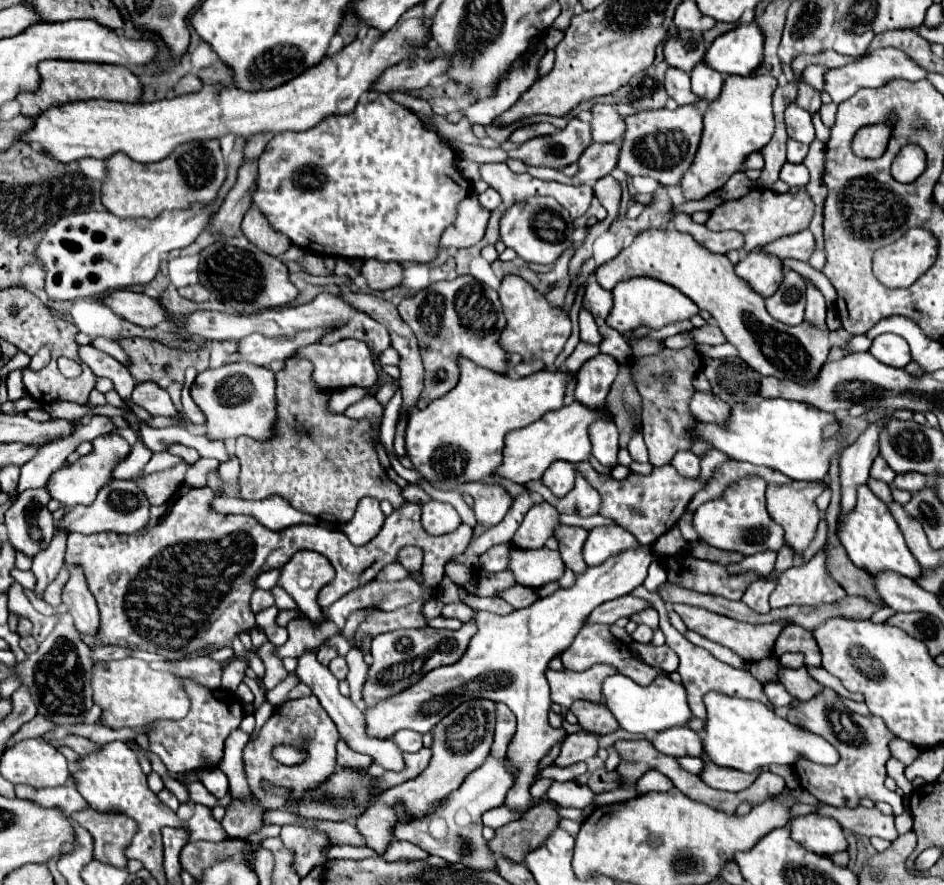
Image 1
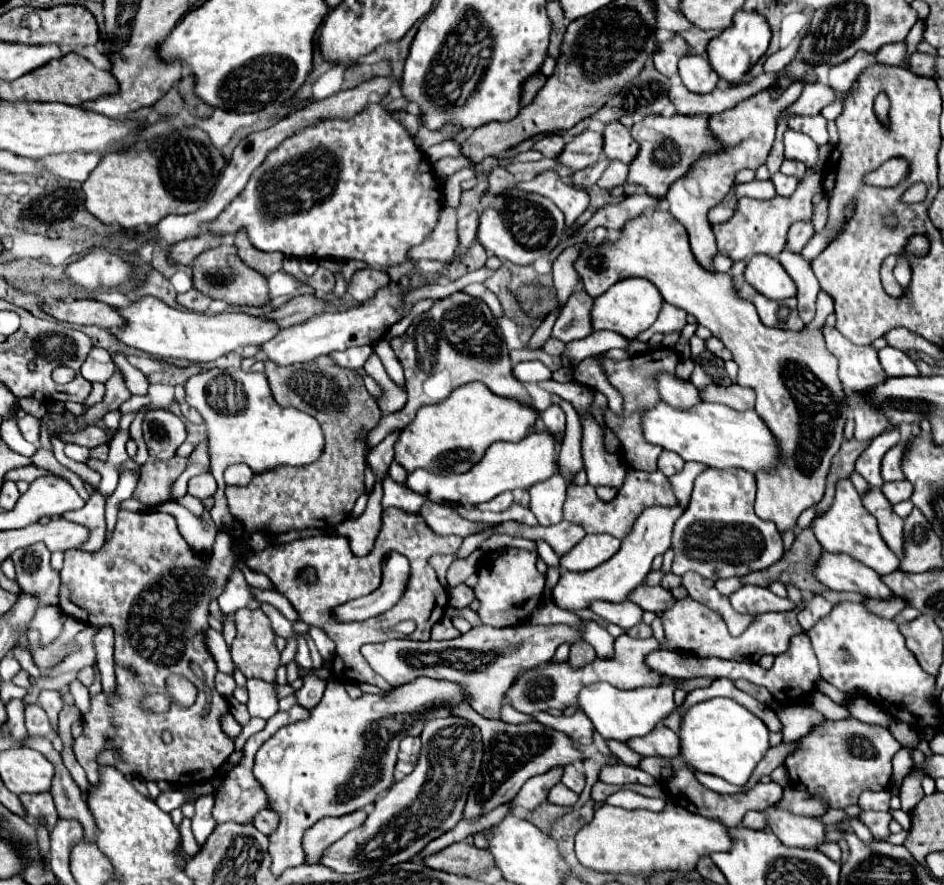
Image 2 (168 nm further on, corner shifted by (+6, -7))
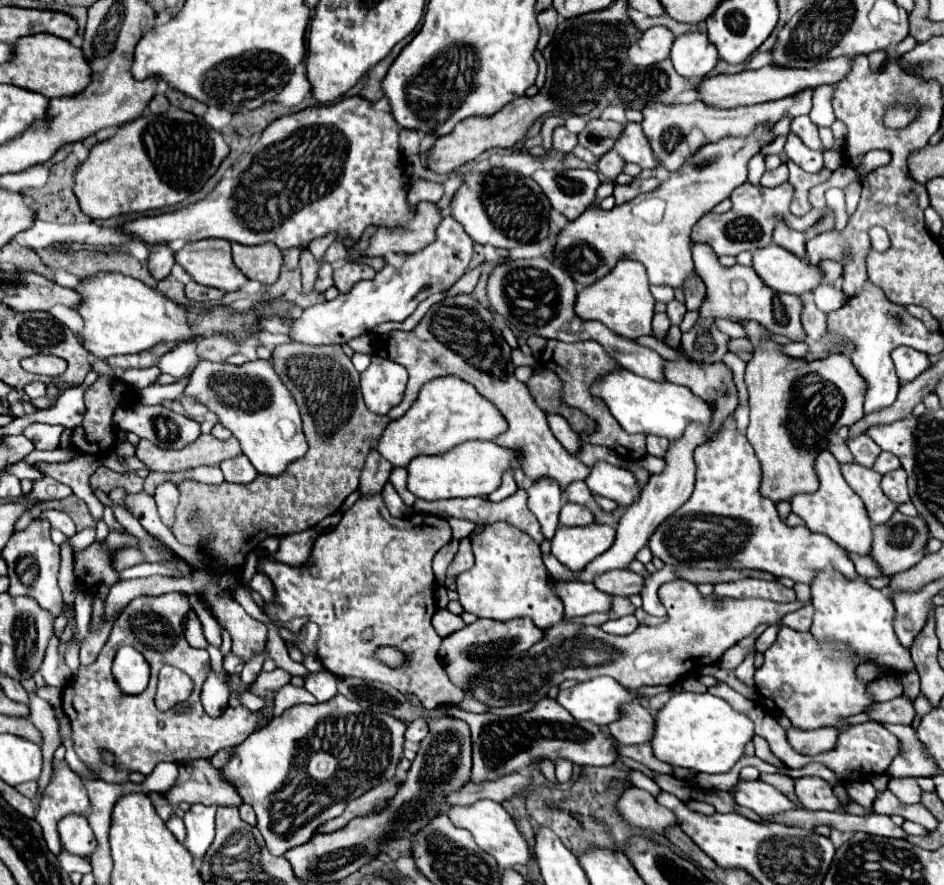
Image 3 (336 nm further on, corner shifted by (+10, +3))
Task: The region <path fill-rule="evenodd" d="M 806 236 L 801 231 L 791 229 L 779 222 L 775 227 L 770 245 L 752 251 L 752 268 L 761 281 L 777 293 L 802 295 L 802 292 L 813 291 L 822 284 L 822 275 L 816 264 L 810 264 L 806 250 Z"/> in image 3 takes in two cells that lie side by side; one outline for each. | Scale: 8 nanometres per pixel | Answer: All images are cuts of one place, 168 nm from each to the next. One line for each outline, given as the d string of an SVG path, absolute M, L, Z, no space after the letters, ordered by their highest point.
M779 222L772 235L772 242L783 247L789 254L796 255L801 262L810 263L806 250L806 236L801 231L791 229L788 225Z
M773 242L752 251L752 268L761 281L777 293L800 296L822 284L816 264L801 262L796 255Z

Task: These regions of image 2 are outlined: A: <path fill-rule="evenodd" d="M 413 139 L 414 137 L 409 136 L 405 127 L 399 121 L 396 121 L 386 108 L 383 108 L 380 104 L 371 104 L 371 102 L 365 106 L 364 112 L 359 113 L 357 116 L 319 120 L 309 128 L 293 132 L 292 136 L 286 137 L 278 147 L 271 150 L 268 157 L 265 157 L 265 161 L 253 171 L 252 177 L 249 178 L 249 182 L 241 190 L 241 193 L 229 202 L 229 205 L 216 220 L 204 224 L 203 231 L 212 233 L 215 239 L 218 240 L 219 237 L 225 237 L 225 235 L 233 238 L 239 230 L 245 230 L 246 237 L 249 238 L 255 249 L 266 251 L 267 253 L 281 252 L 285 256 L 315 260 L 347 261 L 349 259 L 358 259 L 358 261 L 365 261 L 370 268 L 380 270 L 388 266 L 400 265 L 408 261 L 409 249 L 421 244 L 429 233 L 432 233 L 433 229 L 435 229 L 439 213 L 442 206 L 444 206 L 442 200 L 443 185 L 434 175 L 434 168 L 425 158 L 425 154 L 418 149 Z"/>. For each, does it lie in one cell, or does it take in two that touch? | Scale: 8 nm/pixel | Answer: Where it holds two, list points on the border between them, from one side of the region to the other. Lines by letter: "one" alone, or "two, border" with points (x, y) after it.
A: one

